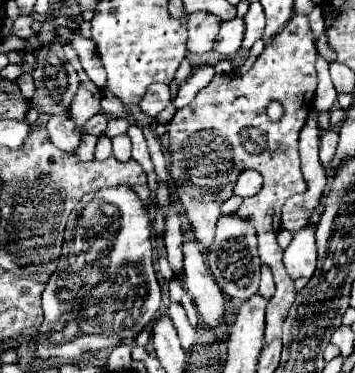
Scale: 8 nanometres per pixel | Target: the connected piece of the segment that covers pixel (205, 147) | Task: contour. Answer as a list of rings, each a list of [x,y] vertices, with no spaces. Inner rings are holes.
[[[293,16],[291,22],[289,22],[287,26],[283,26],[281,32],[271,40],[271,44],[265,46],[263,52],[259,55],[259,58],[257,58],[257,62],[253,64],[253,68],[251,68],[247,74],[243,74],[243,76],[217,74],[217,76],[213,78],[213,82],[211,82],[209,86],[205,86],[205,88],[195,96],[195,100],[193,100],[191,104],[187,104],[187,106],[183,106],[181,110],[177,110],[175,118],[167,124],[169,150],[171,150],[171,168],[169,168],[169,170],[171,170],[171,178],[173,178],[173,182],[175,182],[175,196],[177,196],[177,200],[181,202],[183,212],[187,214],[187,220],[189,220],[189,226],[191,226],[195,238],[205,246],[205,250],[209,250],[211,244],[213,244],[213,238],[215,238],[215,224],[217,224],[217,220],[219,220],[219,216],[221,216],[221,204],[223,204],[227,198],[231,198],[233,188],[235,188],[235,182],[237,182],[237,176],[239,176],[239,172],[243,172],[247,166],[253,166],[253,168],[261,170],[263,176],[269,176],[269,188],[273,188],[273,200],[287,200],[289,196],[303,194],[303,190],[305,190],[305,180],[303,180],[301,164],[299,164],[298,140],[299,132],[301,132],[301,128],[305,126],[305,120],[307,120],[307,116],[309,116],[309,108],[313,108],[313,98],[315,98],[315,90],[317,90],[315,60],[317,60],[317,48],[315,48],[315,38],[313,38],[311,28],[309,28],[309,18],[307,18],[307,16]],[[273,100],[277,100],[277,102],[283,106],[283,110],[285,110],[285,112],[283,112],[283,118],[277,120],[277,122],[273,122],[273,120],[267,118],[267,106],[269,106],[269,102],[273,102]]]

